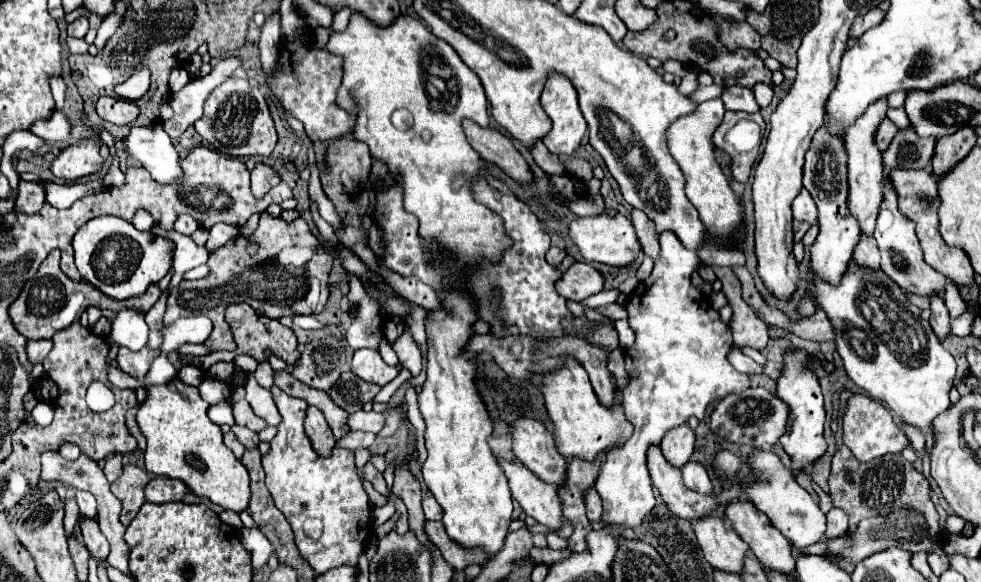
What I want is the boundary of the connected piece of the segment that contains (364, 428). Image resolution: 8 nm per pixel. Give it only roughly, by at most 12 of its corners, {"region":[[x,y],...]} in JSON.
{"region":[[359,410],[349,416],[349,428],[361,432],[381,430],[385,414]]}

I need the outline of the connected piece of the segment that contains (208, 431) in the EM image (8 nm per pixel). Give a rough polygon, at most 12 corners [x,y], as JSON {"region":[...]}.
{"region":[[145,388],[145,468],[247,510],[249,472],[199,390]]}

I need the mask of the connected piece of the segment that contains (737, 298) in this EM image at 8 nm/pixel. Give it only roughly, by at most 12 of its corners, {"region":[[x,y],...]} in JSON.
{"region":[[713,268],[733,308],[737,348],[763,350],[769,326],[741,298],[731,268]]}

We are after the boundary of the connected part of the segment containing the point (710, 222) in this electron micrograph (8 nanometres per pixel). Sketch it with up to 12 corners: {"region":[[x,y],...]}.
{"region":[[697,106],[669,128],[669,150],[707,228],[697,256],[707,266],[745,264],[725,245],[741,198],[721,172],[713,132],[725,106]]}

